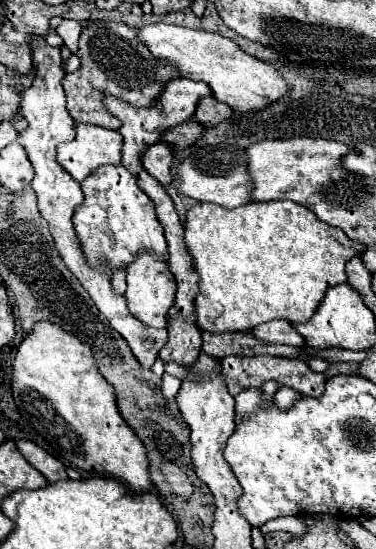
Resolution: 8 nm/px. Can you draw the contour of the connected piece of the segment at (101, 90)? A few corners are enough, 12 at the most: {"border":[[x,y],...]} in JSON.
{"border":[[85,22],[69,114],[119,130],[103,96],[153,106],[175,68],[127,24]]}

